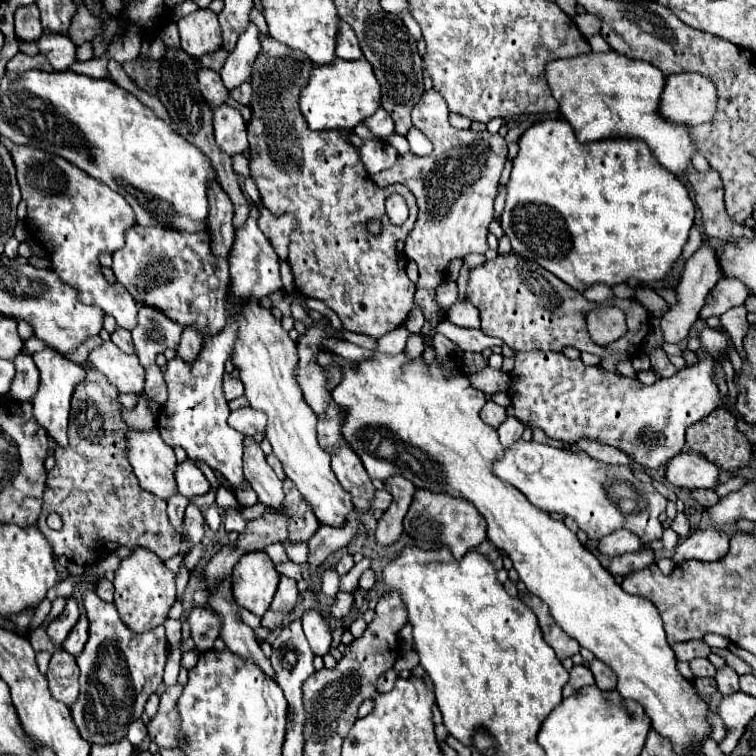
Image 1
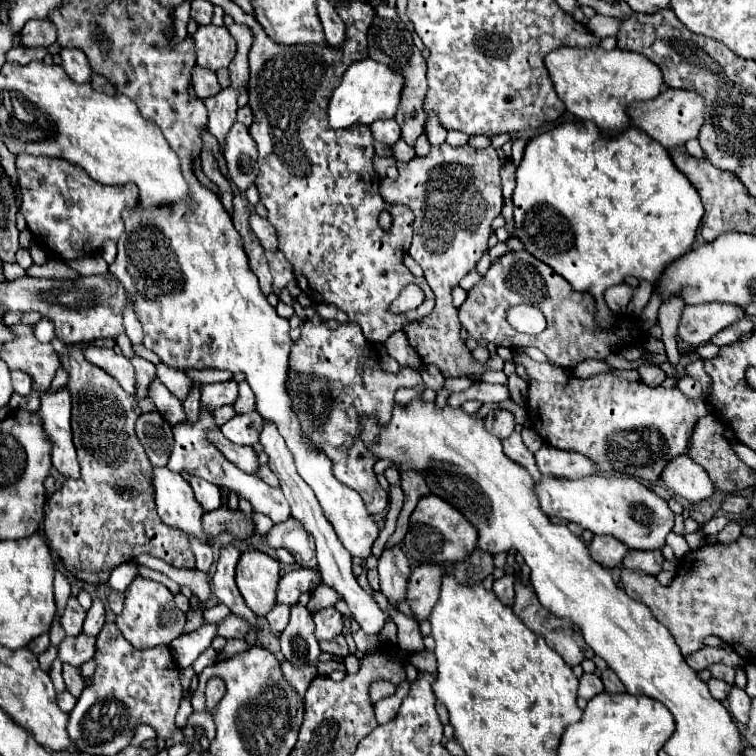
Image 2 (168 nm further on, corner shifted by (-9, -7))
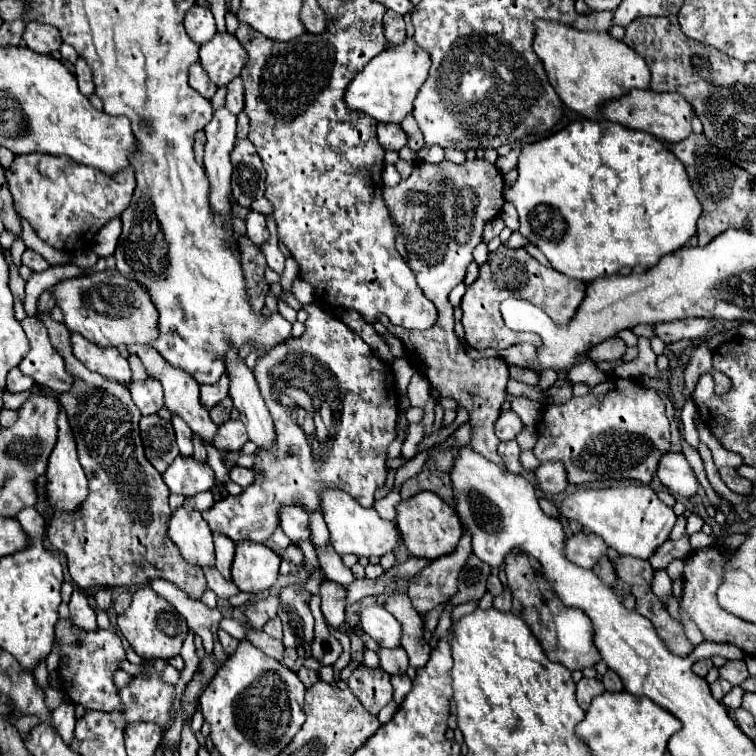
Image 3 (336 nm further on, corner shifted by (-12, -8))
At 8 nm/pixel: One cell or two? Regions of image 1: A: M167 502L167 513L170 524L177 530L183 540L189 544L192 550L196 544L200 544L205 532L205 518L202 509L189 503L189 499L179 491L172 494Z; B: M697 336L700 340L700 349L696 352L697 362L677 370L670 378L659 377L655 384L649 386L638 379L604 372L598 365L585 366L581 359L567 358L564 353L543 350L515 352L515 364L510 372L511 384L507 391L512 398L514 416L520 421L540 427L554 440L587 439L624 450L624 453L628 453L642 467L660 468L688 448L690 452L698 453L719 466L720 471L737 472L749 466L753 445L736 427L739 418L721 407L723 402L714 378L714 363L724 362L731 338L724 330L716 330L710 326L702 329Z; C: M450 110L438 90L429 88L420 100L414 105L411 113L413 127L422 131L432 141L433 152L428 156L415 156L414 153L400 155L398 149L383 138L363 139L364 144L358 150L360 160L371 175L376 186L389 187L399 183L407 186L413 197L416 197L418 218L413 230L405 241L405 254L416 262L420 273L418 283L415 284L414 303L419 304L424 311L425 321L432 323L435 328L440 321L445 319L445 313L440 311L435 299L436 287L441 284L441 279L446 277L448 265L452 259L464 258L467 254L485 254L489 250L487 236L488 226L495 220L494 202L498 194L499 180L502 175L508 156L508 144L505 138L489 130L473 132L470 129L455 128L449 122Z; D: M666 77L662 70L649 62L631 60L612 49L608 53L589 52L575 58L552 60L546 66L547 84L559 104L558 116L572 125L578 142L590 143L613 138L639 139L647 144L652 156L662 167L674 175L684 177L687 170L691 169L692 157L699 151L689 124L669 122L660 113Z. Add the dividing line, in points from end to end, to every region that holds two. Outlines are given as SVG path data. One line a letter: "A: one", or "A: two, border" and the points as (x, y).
A: two, border (188, 502), (183, 513), (181, 525), (184, 533), (183, 539)
B: two, border (721, 407), (695, 421), (685, 430), (686, 447)
C: two, border (401, 155), (386, 169), (371, 175)
D: one

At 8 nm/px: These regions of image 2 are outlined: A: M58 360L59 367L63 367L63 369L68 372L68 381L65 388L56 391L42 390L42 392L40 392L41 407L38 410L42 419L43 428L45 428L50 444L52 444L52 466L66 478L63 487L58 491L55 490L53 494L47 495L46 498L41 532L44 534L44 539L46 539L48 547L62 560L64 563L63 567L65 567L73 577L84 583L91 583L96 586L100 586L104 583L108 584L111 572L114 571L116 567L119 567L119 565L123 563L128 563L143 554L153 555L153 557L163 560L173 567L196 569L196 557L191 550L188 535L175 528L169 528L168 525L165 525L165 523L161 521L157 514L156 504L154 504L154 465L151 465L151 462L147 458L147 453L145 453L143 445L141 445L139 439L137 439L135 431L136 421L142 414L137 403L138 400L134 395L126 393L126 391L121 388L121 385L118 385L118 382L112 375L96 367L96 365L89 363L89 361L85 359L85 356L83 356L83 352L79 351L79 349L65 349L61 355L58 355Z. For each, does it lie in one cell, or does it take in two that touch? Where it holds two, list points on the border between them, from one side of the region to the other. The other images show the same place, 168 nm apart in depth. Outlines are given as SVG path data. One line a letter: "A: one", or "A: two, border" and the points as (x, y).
A: two, border (65, 388), (71, 398), (71, 440), (79, 465), (79, 477), (66, 478)

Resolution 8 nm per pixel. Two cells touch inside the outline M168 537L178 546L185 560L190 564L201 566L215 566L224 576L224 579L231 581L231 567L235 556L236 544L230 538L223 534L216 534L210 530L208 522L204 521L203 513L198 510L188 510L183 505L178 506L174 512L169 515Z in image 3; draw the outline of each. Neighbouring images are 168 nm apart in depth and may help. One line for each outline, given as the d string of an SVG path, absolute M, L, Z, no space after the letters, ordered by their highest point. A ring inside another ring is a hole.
M178 506L169 515L167 533L190 564L215 566L213 532L202 512Z
M213 533L215 547L215 568L220 571L224 579L231 581L231 567L235 556L236 544L223 534Z

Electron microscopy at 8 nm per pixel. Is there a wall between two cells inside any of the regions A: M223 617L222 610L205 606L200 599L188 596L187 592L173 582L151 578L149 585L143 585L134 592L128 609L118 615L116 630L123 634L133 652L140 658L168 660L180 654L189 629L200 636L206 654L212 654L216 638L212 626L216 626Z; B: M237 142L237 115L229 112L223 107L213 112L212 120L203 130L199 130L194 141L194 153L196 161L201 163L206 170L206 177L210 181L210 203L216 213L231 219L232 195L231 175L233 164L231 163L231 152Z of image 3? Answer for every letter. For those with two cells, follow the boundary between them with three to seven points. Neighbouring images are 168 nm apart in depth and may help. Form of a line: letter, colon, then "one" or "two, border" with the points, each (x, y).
A: two, border (148, 585), (175, 608), (189, 628)
B: two, border (203, 130), (206, 140), (202, 163)

